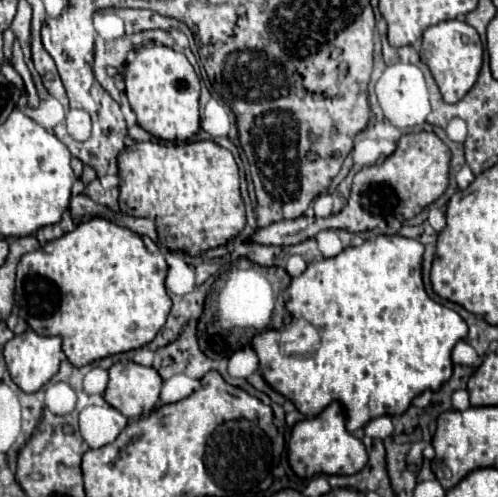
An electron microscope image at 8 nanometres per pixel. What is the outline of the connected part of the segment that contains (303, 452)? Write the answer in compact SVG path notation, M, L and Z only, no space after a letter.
M332 402L322 414L312 420L302 420L294 426L290 442L288 442L288 464L300 478L312 478L318 474L356 474L366 462L368 454L362 440L354 438L346 426L344 408L340 402Z

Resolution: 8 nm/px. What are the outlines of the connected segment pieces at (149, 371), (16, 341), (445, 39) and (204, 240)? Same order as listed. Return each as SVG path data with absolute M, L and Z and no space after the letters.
M118 362L108 370L108 374L110 380L104 392L104 400L126 418L140 416L156 406L162 378L154 368L146 368L134 362Z
M26 330L24 334L14 336L10 342L4 344L4 360L8 366L10 378L24 392L38 392L58 372L62 358L64 356L62 356L62 348L60 348L60 338L38 336L34 330Z
M446 20L430 26L424 32L424 42L420 48L420 60L428 64L444 102L458 102L476 82L482 68L482 42L478 32L464 20Z
M163 140L136 142L118 156L118 168L120 212L134 218L152 218L158 232L162 234L162 244L170 250L186 250L192 256L200 256L206 250L222 246L238 236L246 224L234 156L212 140L179 144Z

